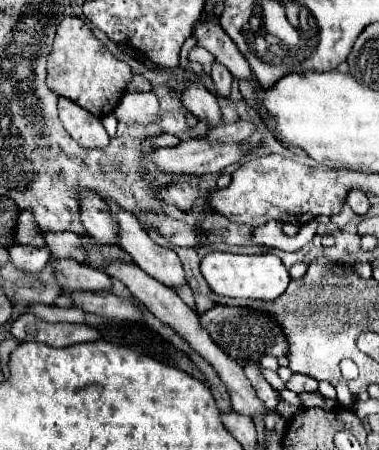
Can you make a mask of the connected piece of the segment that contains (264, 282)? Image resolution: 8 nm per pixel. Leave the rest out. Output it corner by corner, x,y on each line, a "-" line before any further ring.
208,252
200,264
202,276
208,286
218,296
228,298
258,298
258,300
274,300
284,294
290,276
284,264
274,254
264,256
242,256
242,254
226,254
226,252

